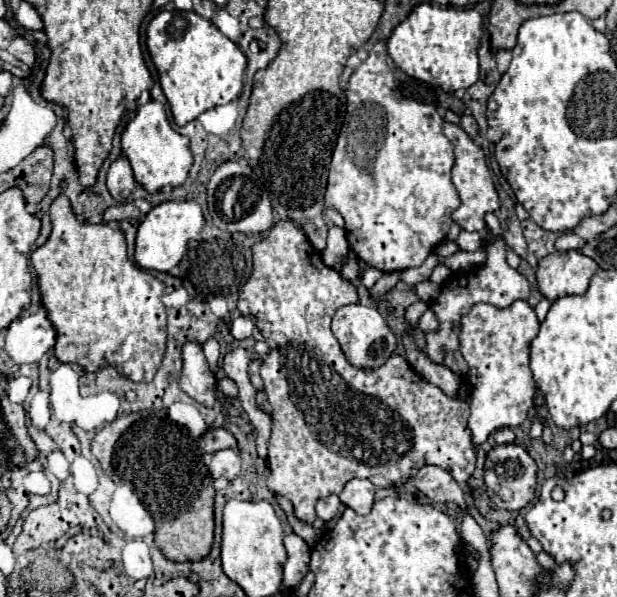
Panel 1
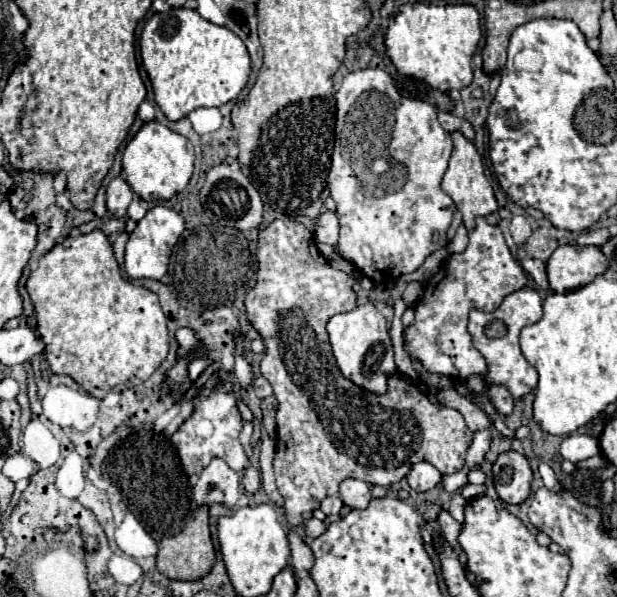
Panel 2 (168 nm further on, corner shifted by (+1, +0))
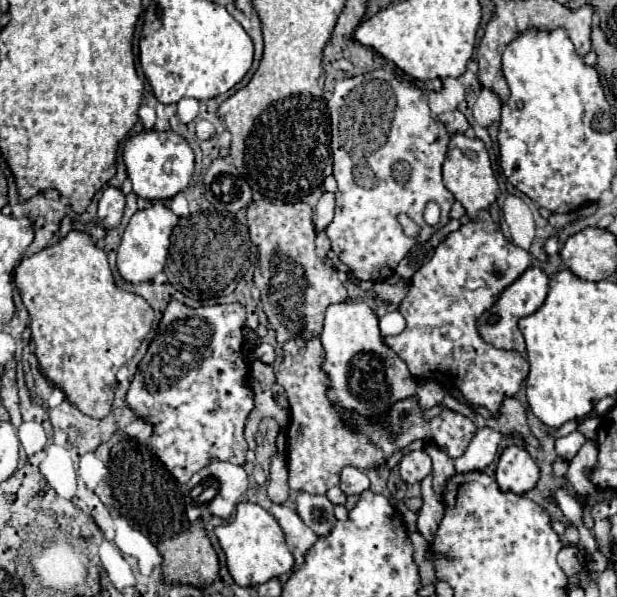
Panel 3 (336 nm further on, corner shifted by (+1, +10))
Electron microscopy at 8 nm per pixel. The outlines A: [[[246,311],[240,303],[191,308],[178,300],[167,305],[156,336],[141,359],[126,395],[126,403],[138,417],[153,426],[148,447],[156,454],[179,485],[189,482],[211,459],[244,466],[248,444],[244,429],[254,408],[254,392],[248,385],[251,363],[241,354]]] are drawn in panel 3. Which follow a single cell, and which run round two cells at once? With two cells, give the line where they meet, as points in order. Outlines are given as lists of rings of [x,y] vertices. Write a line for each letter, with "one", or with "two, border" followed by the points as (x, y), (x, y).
A: one

